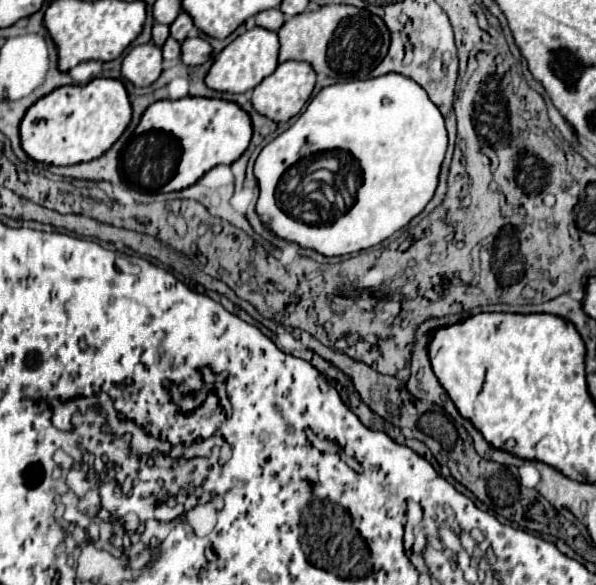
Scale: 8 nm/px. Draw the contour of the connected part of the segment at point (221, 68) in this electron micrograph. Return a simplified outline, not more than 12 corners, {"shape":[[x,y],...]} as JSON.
{"shape":[[253,27],[205,75],[225,93],[257,87],[279,65],[277,33]]}

